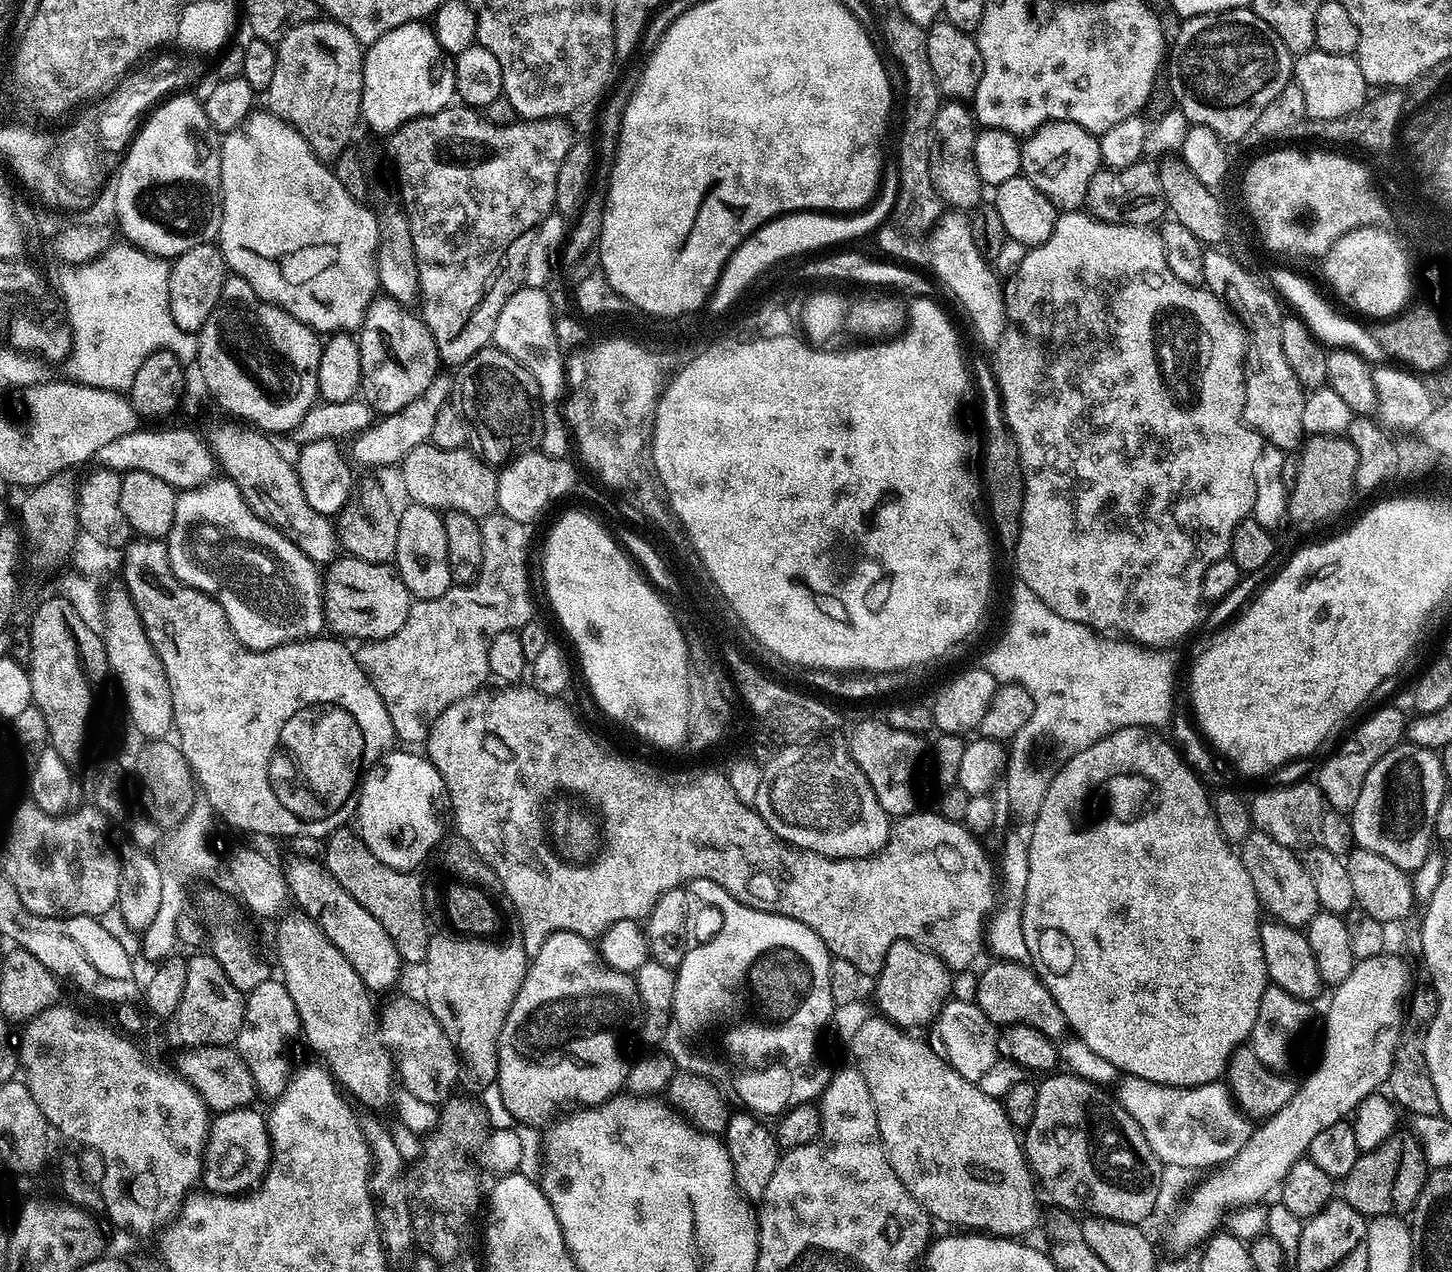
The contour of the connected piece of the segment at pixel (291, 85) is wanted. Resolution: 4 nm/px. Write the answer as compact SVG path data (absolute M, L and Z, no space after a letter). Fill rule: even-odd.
M317 18L288 29L276 44L274 79L266 89L268 96L267 111L282 118L314 150L314 154L325 162L335 162L346 149L353 147L352 135L356 132L356 123L361 123L360 103L362 102L362 82L364 81L365 49L342 26L331 18Z

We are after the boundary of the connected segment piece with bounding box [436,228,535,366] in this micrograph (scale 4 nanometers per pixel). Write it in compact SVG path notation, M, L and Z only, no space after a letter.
M520 228L520 232L516 232L516 236L508 240L508 244L504 244L504 252L500 252L500 260L496 260L496 268L488 272L488 280L484 280L484 288L480 288L480 300L476 300L476 304L468 308L468 320L464 320L464 324L460 324L460 332L456 332L456 336L448 340L448 348L436 348L436 355L441 365L462 365L470 358L474 358L478 350L492 344L494 326L498 322L498 314L502 314L502 306L506 306L508 298L524 284L524 259L534 236L534 231L528 232Z

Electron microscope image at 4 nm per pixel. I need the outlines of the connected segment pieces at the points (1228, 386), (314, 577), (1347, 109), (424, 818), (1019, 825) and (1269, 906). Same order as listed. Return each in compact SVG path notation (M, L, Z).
M1084 210L1061 211L1056 217L1054 230L1050 234L1050 238L1046 238L1046 242L1042 242L1036 248L1027 249L1023 254L1025 256L1021 258L1016 273L1003 285L1007 324L1000 344L994 349L996 361L991 361L990 364L992 371L996 373L996 385L1000 387L1000 402L1004 409L1004 420L1009 431L1012 432L1017 449L1020 452L1021 474L1024 476L1020 540L1014 549L1016 572L1020 575L1017 576L1019 583L1030 586L1030 590L1034 590L1034 594L1038 594L1038 598L1042 598L1042 602L1046 602L1046 606L1050 606L1050 610L1062 614L1062 618L1070 618L1074 622L1084 624L1097 634L1115 634L1117 637L1127 638L1148 650L1171 649L1173 647L1171 644L1186 639L1199 626L1200 604L1202 605L1204 600L1202 578L1206 574L1206 570L1210 570L1210 566L1214 566L1214 562L1225 559L1231 553L1234 530L1242 521L1251 517L1252 507L1254 506L1254 461L1257 460L1258 454L1262 454L1266 441L1256 429L1249 427L1247 421L1244 420L1244 403L1246 402L1244 357L1248 354L1248 337L1244 331L1244 326L1236 316L1235 311L1217 293L1216 297L1214 293L1207 292L1207 290L1212 291L1207 287L1195 288L1190 286L1186 282L1182 282L1182 278L1178 278L1174 274L1174 270L1170 270L1160 233L1152 226L1139 228L1133 224L1111 224L1105 220L1097 220L1095 216Z
M214 478L198 488L183 489L176 497L174 526L166 543L174 575L186 586L196 588L220 603L232 633L245 648L268 652L283 644L317 639L323 633L320 631L325 631L324 594L321 573L316 573L319 572L318 565L306 558L283 532L258 518L233 480Z
M1319 50L1303 52L1301 56L1295 57L1294 83L1302 90L1309 120L1333 120L1354 114L1354 110L1364 105L1368 86L1355 55L1343 56Z
M412 750L396 751L385 752L377 764L365 771L358 789L354 824L360 841L378 862L411 872L419 869L419 864L431 852L433 855L440 843L436 836L436 816L432 816L432 792L444 783L435 766L423 755L415 756Z
M1033 813L1011 814L1009 821L1004 832L1000 860L998 856L998 870L1003 889L1005 886L1009 898L1012 899L1012 904L1008 904L1004 908L1002 906L993 915L986 930L986 942L987 945L990 944L997 959L1013 960L1016 964L1028 964L1031 956L1026 947L1025 935L1022 934L1021 910L1024 907L1026 883L1029 877L1030 843L1034 836L1036 816Z
M1253 830L1239 845L1238 851L1246 866L1246 874L1250 874L1250 882L1254 882L1256 897L1271 917L1280 919L1291 928L1303 929L1314 914L1321 911L1314 879L1310 878L1303 859L1293 849L1280 845L1264 832Z

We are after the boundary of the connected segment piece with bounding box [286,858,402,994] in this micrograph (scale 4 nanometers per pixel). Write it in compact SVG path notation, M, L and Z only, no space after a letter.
M319 859L289 860L289 864L286 864L288 894L294 904L300 907L297 909L309 916L322 930L322 934L326 934L326 938L330 938L330 942L334 942L334 946L342 950L346 962L350 962L350 966L358 970L358 978L362 978L369 992L379 994L394 987L400 980L402 961L390 934L382 930L382 922L378 922L378 918L370 914L370 910L354 902L354 898L350 898L346 890L342 890L338 878L334 878L334 874L330 874L330 870L326 870Z

